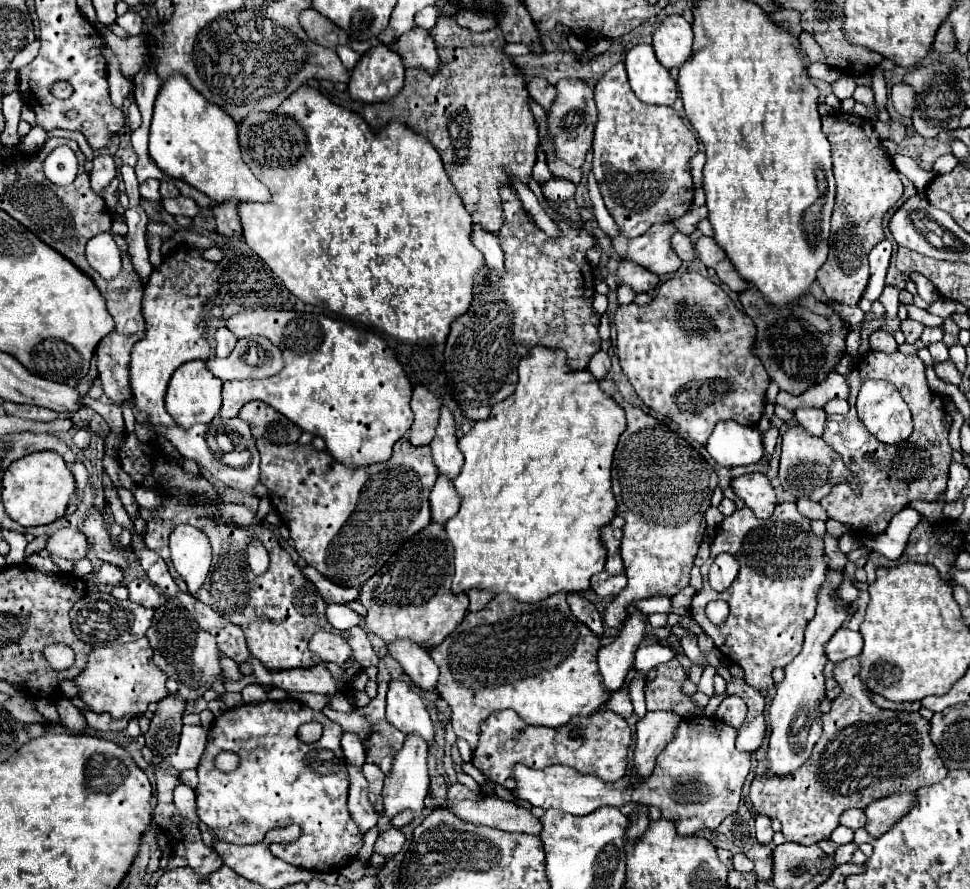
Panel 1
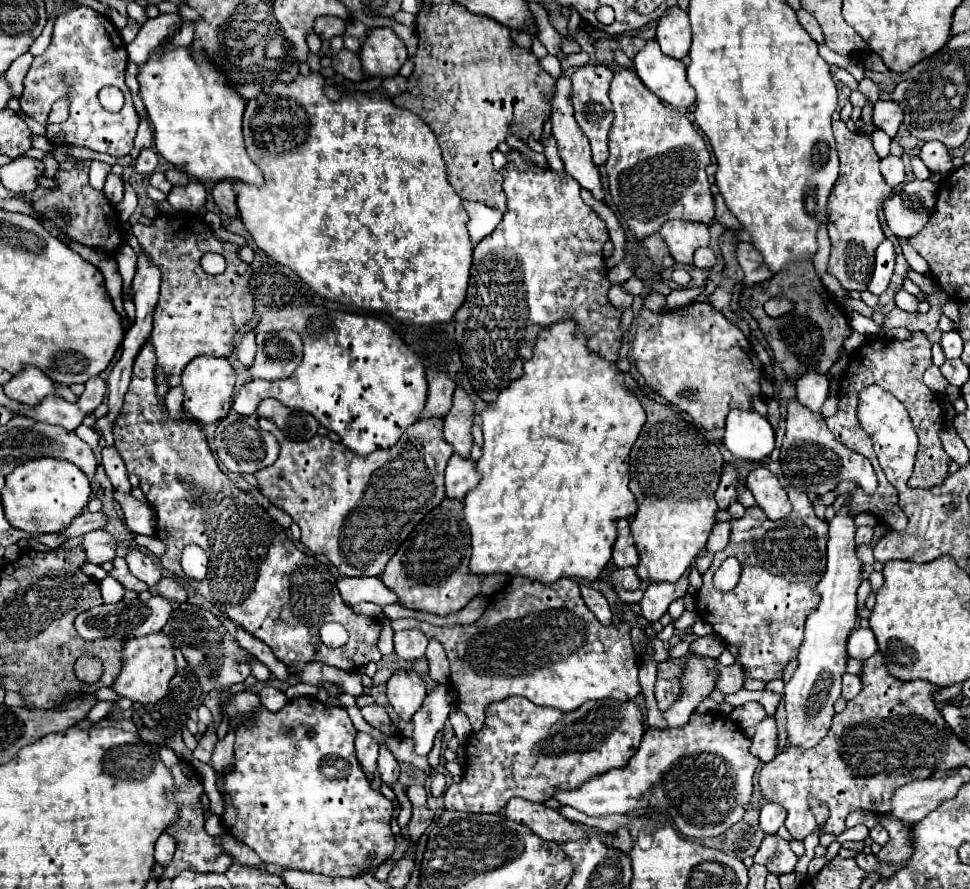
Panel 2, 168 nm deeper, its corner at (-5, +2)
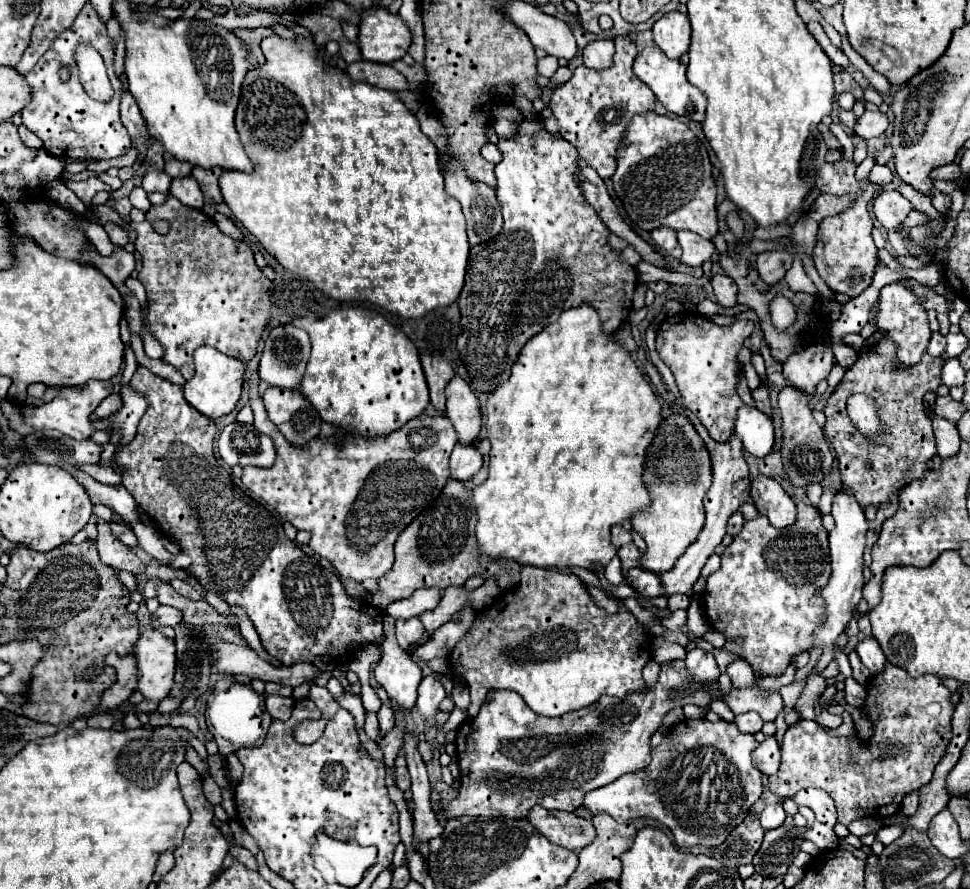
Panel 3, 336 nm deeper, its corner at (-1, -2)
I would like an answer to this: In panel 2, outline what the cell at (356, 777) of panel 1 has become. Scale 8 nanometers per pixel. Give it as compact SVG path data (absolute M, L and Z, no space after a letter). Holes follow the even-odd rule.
M359 732L357 738L355 738L355 750L357 750L357 758L363 766L363 770L369 770L369 772L375 772L377 768L377 742L371 734L365 734L365 732Z

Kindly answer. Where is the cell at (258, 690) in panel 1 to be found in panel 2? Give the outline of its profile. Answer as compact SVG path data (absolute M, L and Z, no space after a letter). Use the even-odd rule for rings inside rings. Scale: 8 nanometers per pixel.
M265 686L261 692L259 692L261 700L263 700L263 706L269 710L269 712L279 712L285 704L287 704L287 696L271 686Z

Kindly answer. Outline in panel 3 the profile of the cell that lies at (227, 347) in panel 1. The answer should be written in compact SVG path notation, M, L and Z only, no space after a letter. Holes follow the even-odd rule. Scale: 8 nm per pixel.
M257 373L249 380L249 406L255 414L253 424L259 432L271 436L277 450L277 460L269 470L251 466L243 468L243 484L259 498L263 498L269 506L273 506L283 520L291 522L297 530L307 530L311 534L309 548L327 558L339 576L357 582L365 578L385 576L393 566L393 544L397 536L403 532L403 528L407 528L407 524L411 524L411 520L415 520L415 516L419 516L419 512L423 512L429 502L439 496L449 478L449 456L453 446L457 444L451 420L447 420L447 416L421 414L387 438L365 440L361 436L345 434L341 448L335 448L333 438L313 438L305 448L295 448L283 438L281 432L277 432L275 424L267 418L263 400L258 393L259 382Z

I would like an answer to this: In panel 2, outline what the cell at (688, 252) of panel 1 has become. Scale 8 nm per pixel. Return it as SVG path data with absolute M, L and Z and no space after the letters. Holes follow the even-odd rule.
M699 248L699 252L695 252L695 266L697 268L713 268L715 264L717 264L717 258L711 248Z

